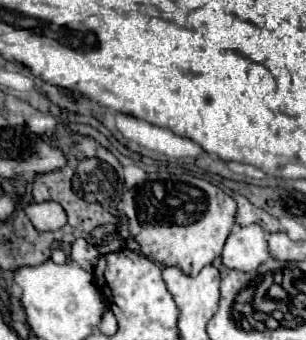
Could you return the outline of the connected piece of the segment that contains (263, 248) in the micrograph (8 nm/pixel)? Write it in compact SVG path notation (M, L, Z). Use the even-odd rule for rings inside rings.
M257 224L235 228L225 242L221 258L227 268L241 272L255 270L269 258L267 232Z

